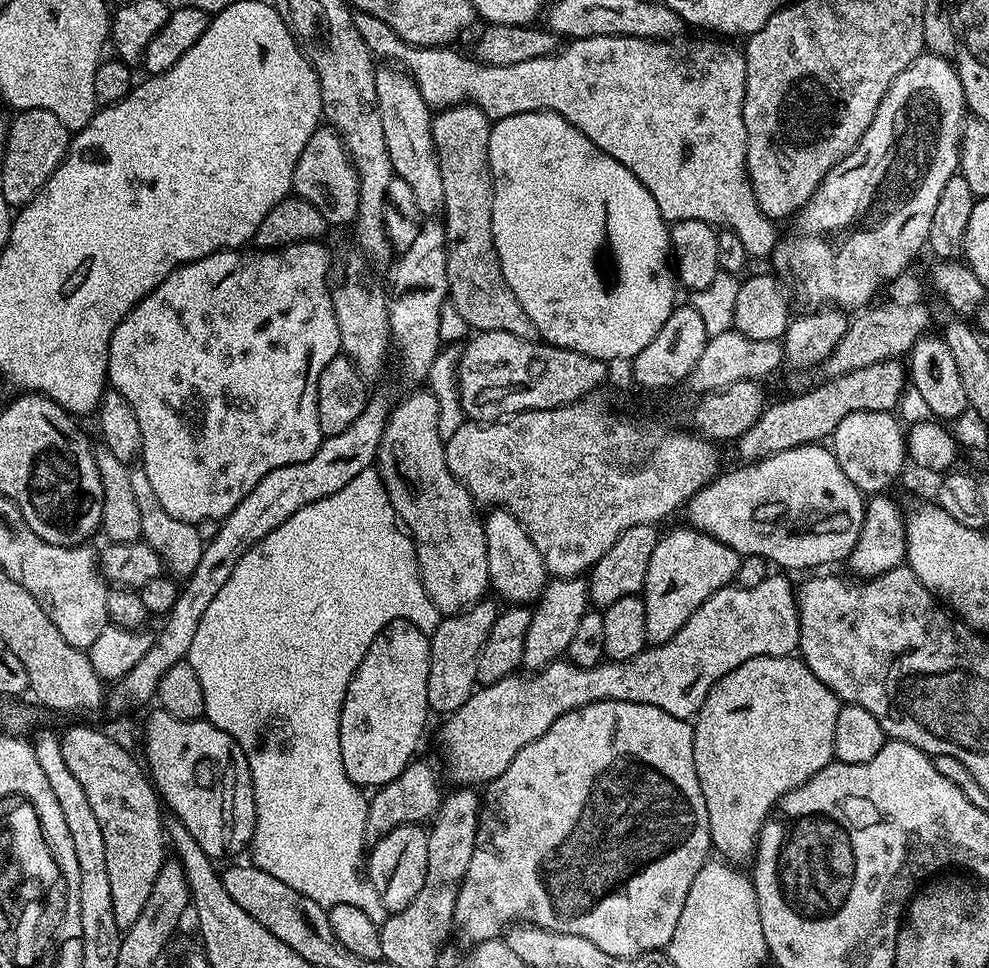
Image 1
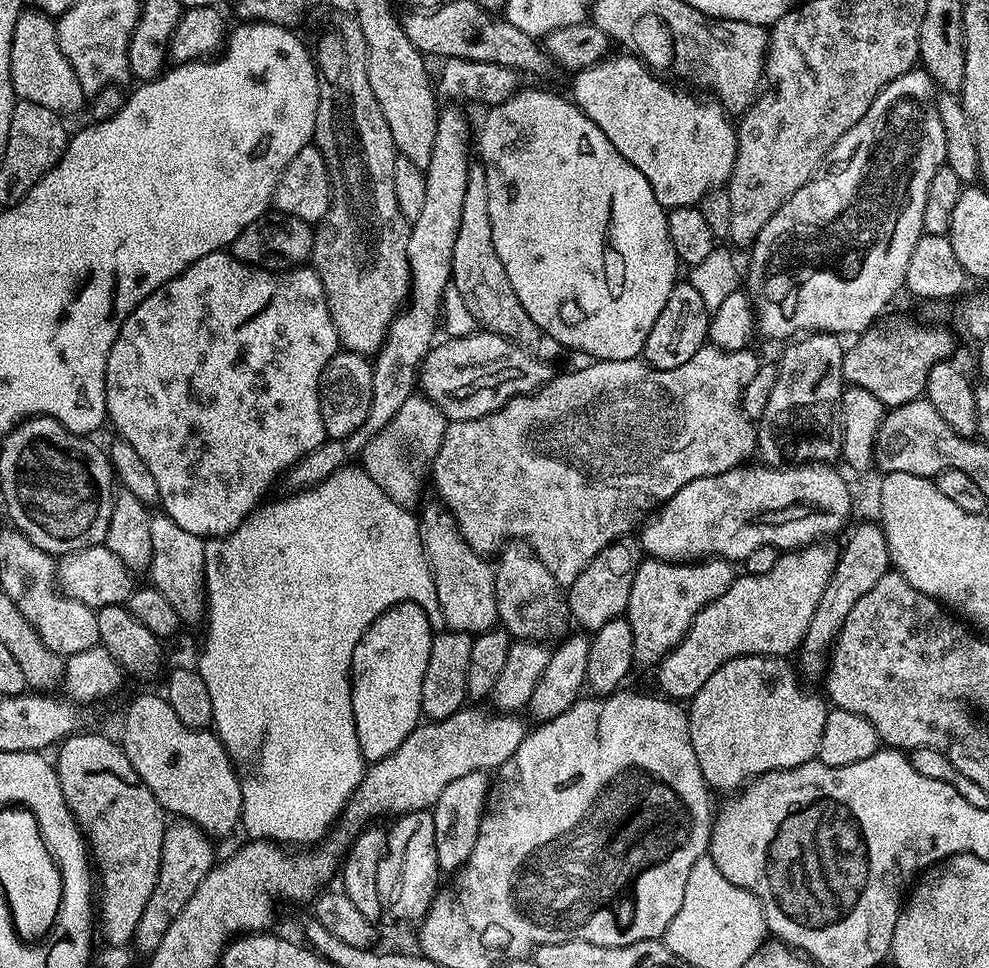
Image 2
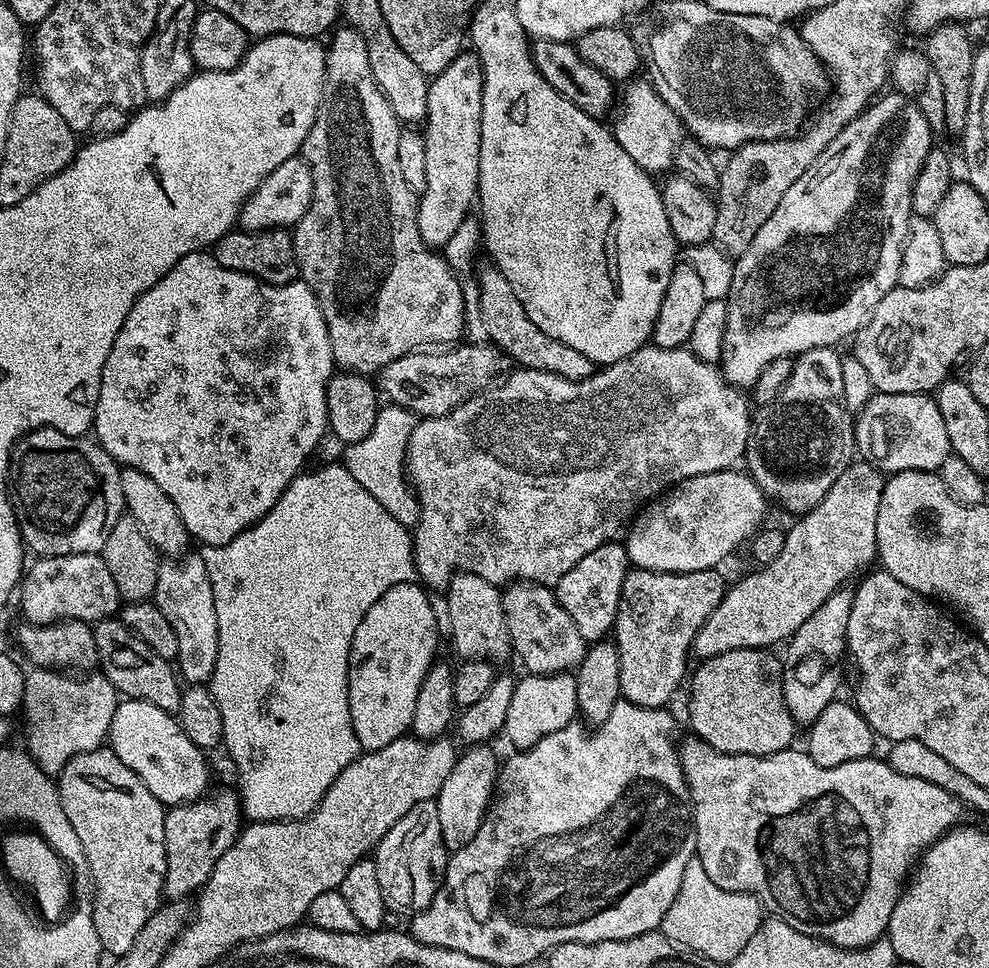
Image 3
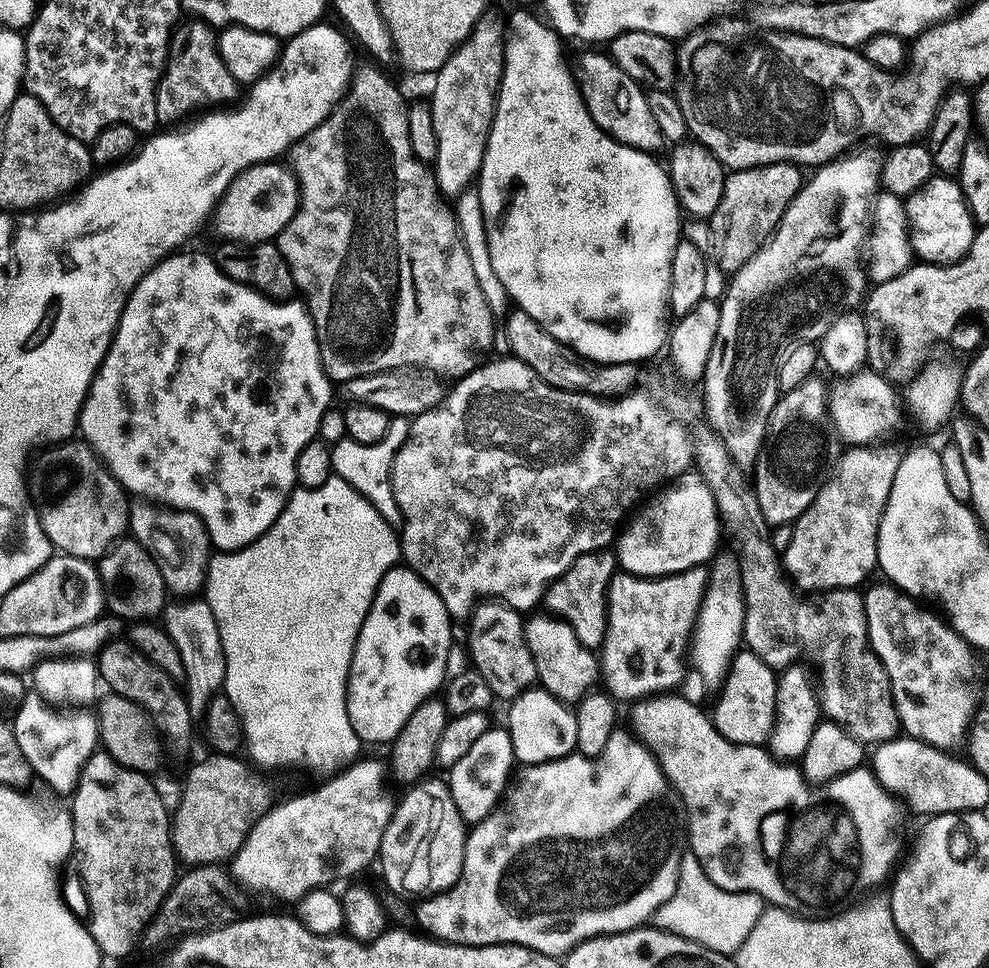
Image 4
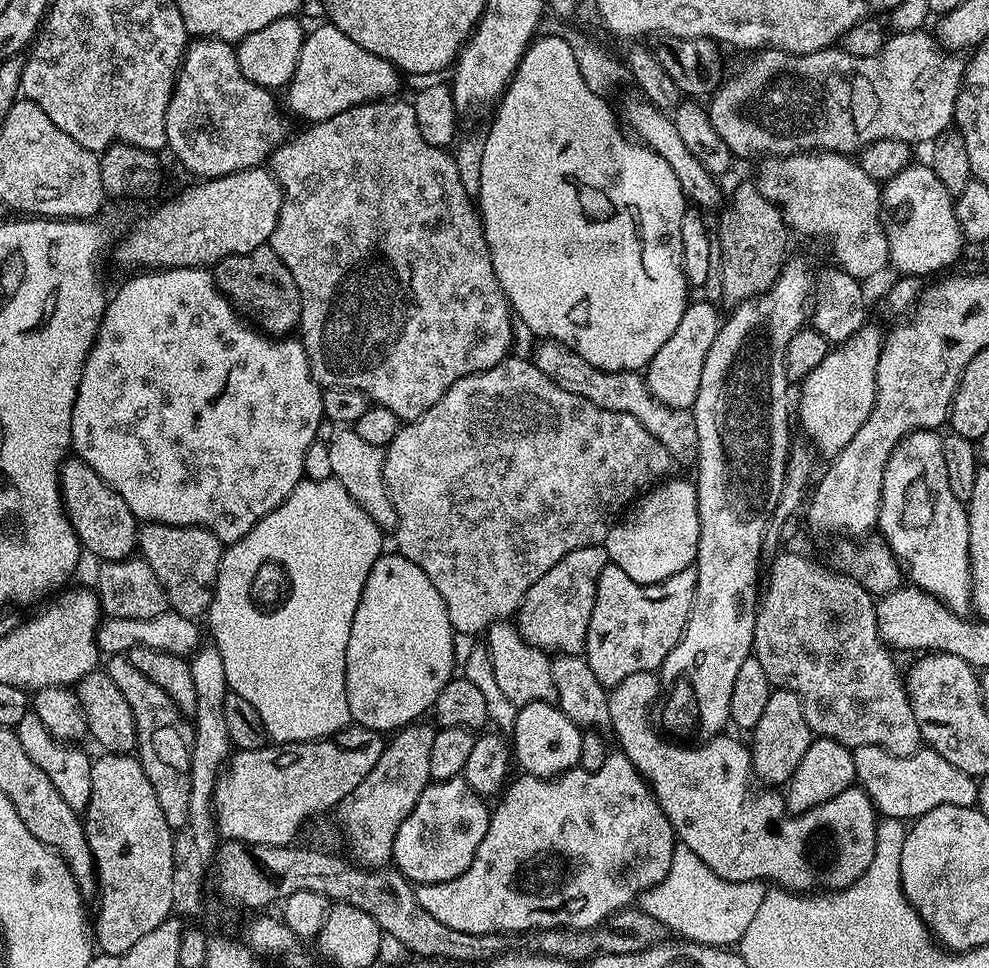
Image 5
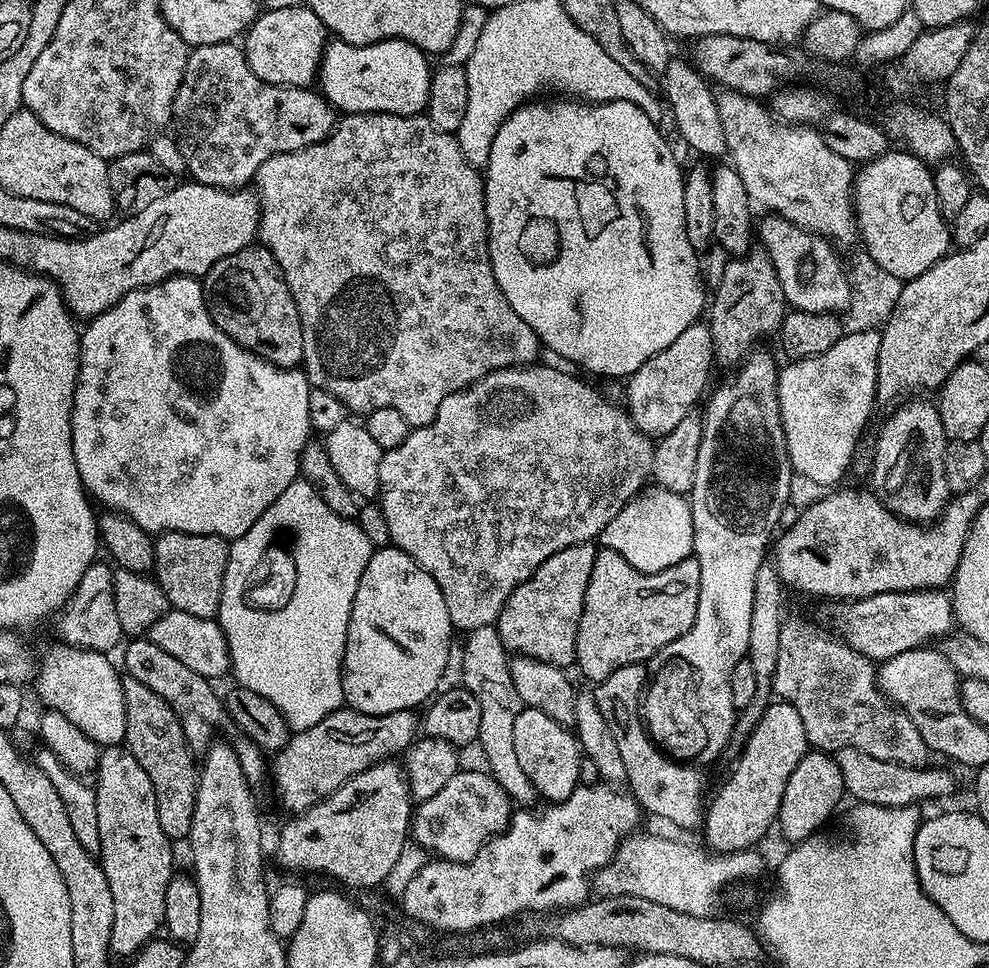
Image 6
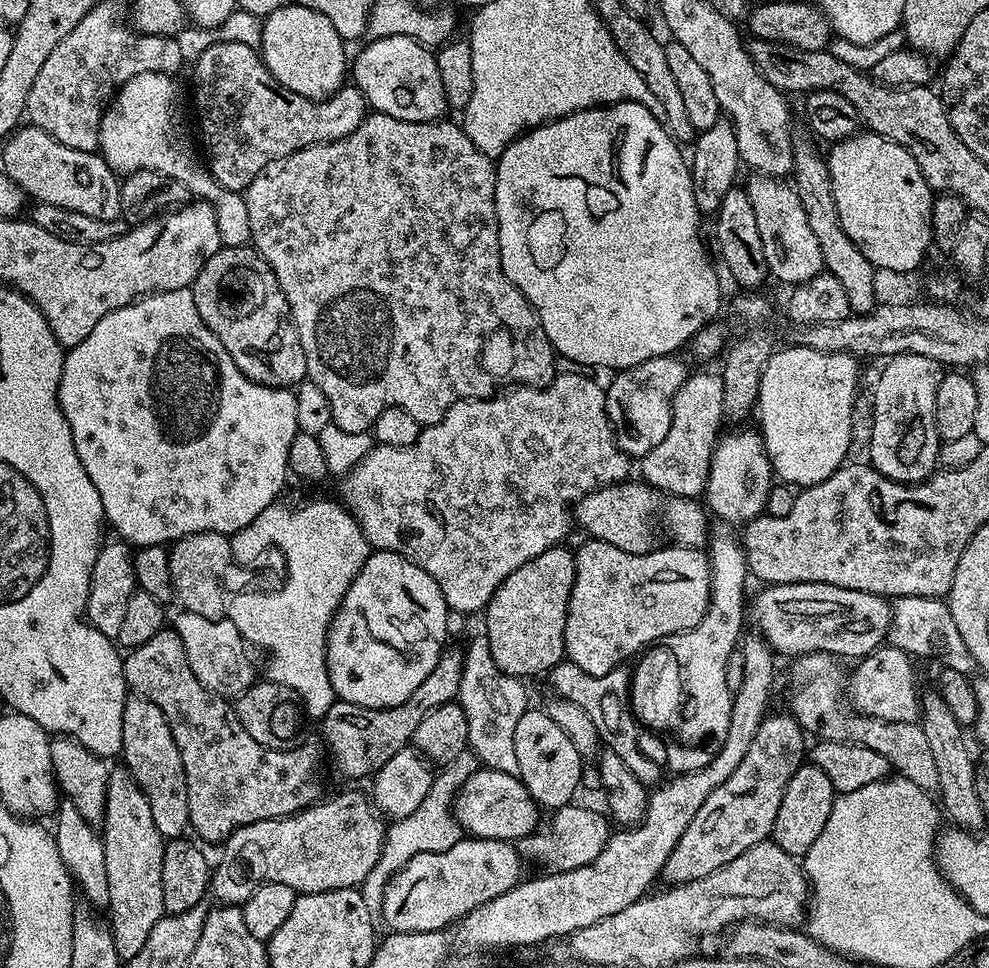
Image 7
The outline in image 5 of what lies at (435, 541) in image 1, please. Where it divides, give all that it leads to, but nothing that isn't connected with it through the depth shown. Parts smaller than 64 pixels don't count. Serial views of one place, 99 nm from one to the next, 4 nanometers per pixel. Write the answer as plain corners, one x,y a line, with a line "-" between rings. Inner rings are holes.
497,622
486,629
486,647
490,663
494,668
495,681
499,689
517,706
530,702
552,702
556,698
554,674
549,653
542,648
536,648
522,638
515,623

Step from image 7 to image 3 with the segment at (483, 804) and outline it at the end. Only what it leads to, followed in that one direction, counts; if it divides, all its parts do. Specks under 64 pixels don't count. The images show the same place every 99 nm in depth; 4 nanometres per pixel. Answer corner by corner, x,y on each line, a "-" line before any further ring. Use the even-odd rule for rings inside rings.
423,800
410,810
380,839
374,849
378,886
382,886
384,903
396,912
421,912
434,898
444,880
450,851
443,842
436,800

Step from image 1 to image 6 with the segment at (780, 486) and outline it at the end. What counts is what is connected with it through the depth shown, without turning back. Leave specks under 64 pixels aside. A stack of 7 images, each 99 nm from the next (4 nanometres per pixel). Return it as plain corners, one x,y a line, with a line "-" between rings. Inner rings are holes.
645,486
600,531
599,543
614,550
639,572
661,572
693,555
694,518
687,495
659,486

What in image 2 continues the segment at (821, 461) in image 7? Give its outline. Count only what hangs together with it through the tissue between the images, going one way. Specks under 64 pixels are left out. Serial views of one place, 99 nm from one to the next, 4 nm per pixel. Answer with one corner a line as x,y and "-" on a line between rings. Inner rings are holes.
926,399
911,400
887,411
876,436
877,467
885,472
918,474
934,478
942,470
964,468
965,437
959,436

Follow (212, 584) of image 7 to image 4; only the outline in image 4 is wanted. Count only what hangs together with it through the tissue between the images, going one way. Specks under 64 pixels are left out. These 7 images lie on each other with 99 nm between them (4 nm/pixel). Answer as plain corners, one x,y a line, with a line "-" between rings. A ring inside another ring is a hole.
140,498
129,507
128,532
131,539
137,540
146,554
154,558
158,570
162,570
164,584
173,597
192,598
203,589
214,549
208,539
206,526
195,514

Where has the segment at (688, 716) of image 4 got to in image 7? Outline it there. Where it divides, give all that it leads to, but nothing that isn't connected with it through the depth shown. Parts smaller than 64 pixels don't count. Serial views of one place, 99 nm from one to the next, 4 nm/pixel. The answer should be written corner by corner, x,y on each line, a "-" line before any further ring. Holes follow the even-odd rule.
565,658
552,667
550,679
552,679
552,688
556,691
553,693
557,697
582,706
582,710
590,714
603,747
609,752
618,754
618,758
622,758
622,762
630,766
634,778
638,778
646,786
652,786
661,779
659,778
660,768
640,749
640,736
636,733
638,721
630,703
630,672
629,669
626,669
627,667
621,666
610,670
610,674
591,676
586,674
586,670
582,670
571,660

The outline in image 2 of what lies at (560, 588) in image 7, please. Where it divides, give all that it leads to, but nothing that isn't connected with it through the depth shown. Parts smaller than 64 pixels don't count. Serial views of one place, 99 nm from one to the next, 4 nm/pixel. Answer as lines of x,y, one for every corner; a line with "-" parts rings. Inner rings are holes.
617,542
603,548
588,563
586,570
582,570
582,574
578,574
578,578
574,578
574,582
567,585
566,603
568,611
571,619
575,623
577,620
585,628
581,628
585,633
596,632
602,626
606,626
606,622
624,616
628,611
630,586
634,582
638,556
632,553
630,545
624,543
628,542

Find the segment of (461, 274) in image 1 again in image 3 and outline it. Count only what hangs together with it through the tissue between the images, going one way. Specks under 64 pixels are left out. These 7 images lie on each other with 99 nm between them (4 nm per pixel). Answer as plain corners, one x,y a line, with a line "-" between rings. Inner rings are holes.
494,266
480,276
480,290
478,289
482,320
489,331
491,343
504,353
509,361
517,360
515,363
521,368
533,368
550,374
558,374
558,378
567,380
589,380
594,371
594,365
586,354
574,350
574,346
566,346
558,342
558,338
550,338
550,334
542,334
534,322
526,314
518,294
506,282
503,274

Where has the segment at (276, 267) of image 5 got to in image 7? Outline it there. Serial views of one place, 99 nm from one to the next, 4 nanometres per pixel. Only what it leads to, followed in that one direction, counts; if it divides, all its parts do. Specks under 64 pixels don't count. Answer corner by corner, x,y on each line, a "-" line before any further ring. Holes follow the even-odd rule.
251,246
220,247
204,261
198,278
191,284
198,318
226,346
234,366
246,378
271,388
295,389
304,383
308,367
302,342
288,311
288,303
278,286
274,270

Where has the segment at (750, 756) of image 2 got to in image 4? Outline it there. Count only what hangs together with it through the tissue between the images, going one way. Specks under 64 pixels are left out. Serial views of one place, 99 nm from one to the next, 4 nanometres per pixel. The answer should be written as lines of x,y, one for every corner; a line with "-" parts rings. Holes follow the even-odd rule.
741,650
732,659
732,665
724,675
724,683
718,689
720,697
710,708
712,724
730,742
735,744
767,745
776,717
777,673
758,654

